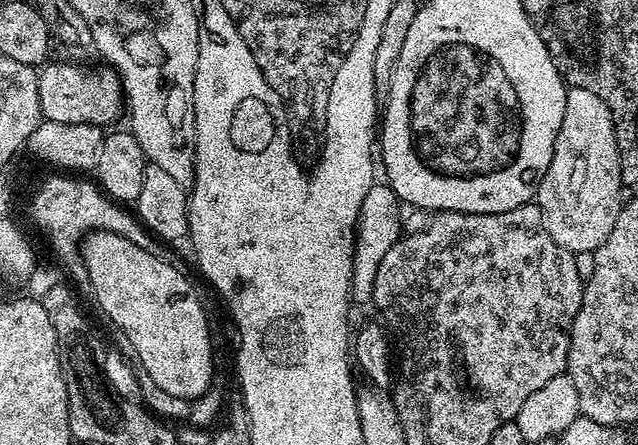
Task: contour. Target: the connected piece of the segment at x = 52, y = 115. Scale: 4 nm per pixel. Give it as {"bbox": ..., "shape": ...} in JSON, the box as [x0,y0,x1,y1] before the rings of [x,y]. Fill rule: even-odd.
{"bbox":[39,60,125,128],"shape":[[[51,60],[42,67],[39,96],[46,121],[57,124],[93,124],[107,128],[110,122],[118,120],[119,109],[122,111],[125,106],[123,83],[119,75],[110,68],[103,68],[100,74],[87,69],[91,68],[80,69],[76,63],[66,60]]]}

